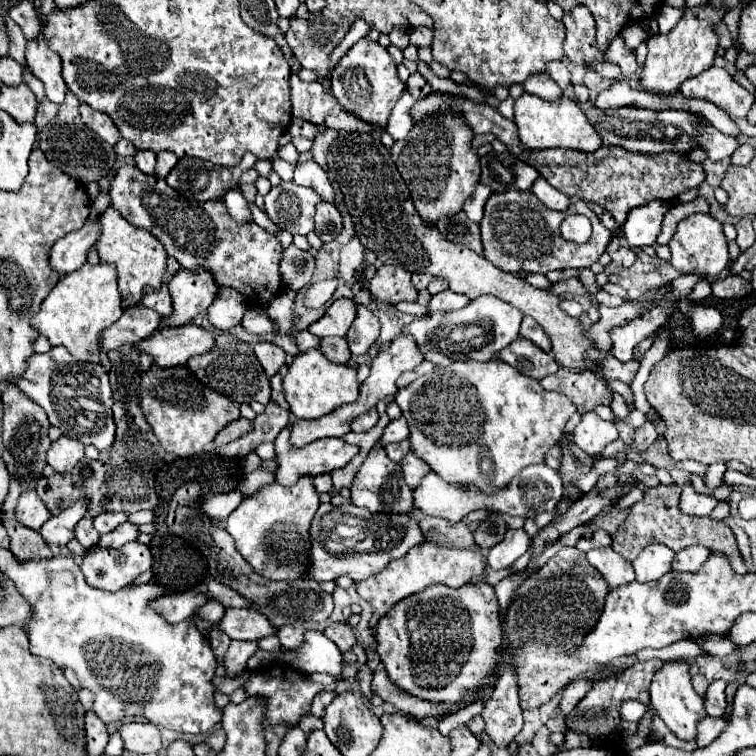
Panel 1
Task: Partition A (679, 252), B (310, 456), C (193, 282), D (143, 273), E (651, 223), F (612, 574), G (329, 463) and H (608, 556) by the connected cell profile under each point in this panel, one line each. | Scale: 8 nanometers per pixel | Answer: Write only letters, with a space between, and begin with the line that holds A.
A
B G
C
D
E
F H

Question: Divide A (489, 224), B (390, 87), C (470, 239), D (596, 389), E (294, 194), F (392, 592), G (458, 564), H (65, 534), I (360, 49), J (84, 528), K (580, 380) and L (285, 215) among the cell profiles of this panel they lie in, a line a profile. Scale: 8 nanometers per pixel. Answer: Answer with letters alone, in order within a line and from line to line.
A
B I
C
D K
E L
F G
H
J

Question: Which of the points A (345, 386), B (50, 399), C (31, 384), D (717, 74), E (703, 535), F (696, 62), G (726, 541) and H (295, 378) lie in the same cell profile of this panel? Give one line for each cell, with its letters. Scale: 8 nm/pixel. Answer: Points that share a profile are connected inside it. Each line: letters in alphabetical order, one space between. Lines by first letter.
A H
B C
D
E G
F

